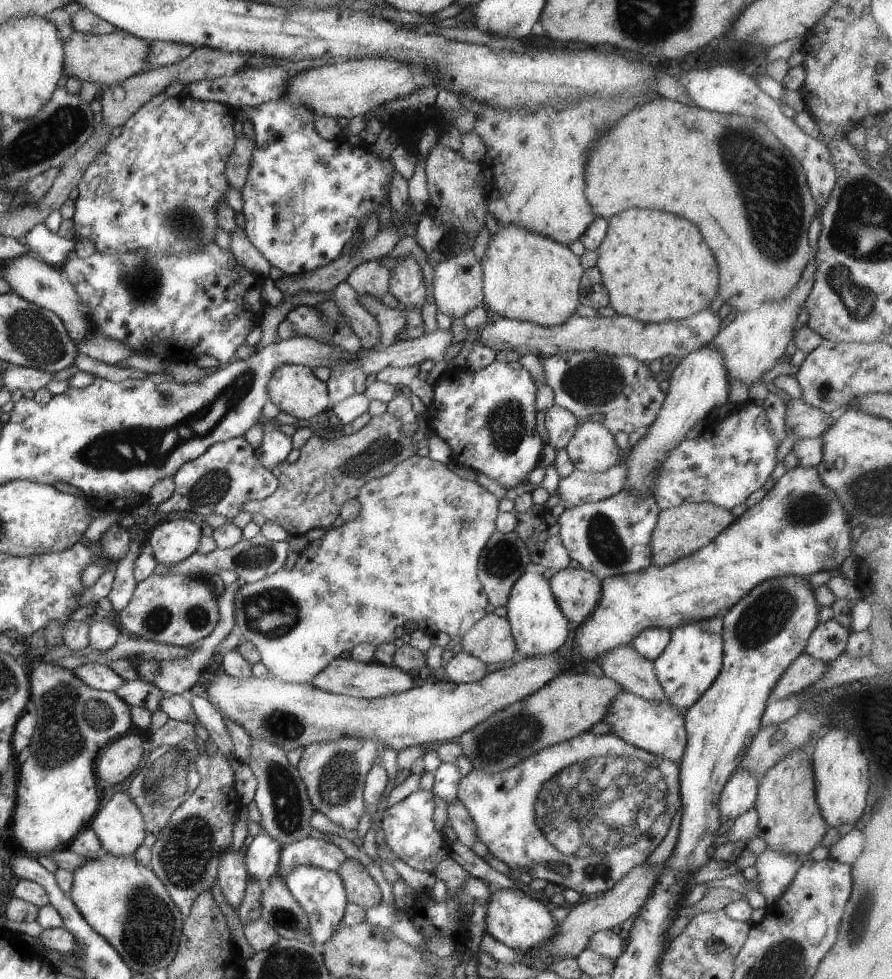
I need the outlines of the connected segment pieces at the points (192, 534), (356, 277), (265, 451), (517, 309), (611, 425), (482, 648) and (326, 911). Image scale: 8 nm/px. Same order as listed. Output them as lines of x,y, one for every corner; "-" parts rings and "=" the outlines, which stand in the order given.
187,518
168,519
146,541
153,548
152,556
157,564
174,566
196,552
200,544
202,528
=
376,260
366,261
354,267
346,278
347,283
359,294
366,294
381,300
389,292
390,271
=
262,417
259,422
264,430
260,447
260,460
263,466
272,472
273,468
286,459
292,452
292,437
278,428
278,423
=
502,225
496,236
490,236
486,257
481,265
486,306
501,317
553,327
563,325
570,317
576,315
575,310
581,304
579,286
585,270
580,263
580,257
574,254
568,246
552,238
536,234
525,227
=
589,350
566,351
545,359
542,362
544,374
547,384
552,387
555,403
570,410
578,419
602,414
601,425
613,435
648,428
662,408
666,394
652,376
648,363
638,357
=
495,613
485,615
461,640
463,650
472,656
477,656
488,664
500,664
505,660
514,660
518,650
511,633
511,624
507,617
500,617
=
298,865
283,880
301,909
309,918
310,940
316,945
325,943
341,926
345,906
349,903
342,877
337,871
327,871
315,866

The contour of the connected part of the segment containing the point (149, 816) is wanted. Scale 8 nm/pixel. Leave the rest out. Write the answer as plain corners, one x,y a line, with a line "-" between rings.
162,744
144,756
144,766
138,767
138,773
130,782
128,794
139,806
145,820
146,838
143,844
151,847
161,834
161,828
168,822
170,815
183,802
188,800
191,792
200,784
201,774
197,771
195,758
197,751
184,749
182,744

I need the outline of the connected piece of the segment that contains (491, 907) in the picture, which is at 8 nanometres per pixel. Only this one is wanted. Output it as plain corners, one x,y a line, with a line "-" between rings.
495,889
488,900
485,915
486,932
496,940
516,951
527,953
540,945
551,941
556,927
559,925
550,914
551,905
544,905
539,900
527,896
520,889

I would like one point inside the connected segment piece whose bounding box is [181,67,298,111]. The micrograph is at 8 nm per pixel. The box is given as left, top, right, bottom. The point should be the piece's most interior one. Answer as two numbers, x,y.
249,87

